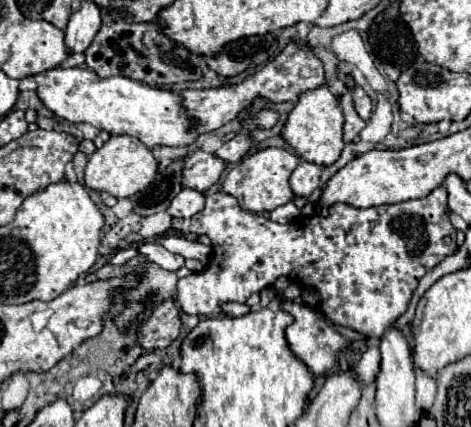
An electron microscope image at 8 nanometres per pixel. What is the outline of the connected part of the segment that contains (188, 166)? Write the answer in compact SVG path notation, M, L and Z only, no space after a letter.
M195 150L185 160L183 186L205 192L207 188L211 188L219 180L225 166L227 166L227 162L219 160L219 156L209 154L205 150Z

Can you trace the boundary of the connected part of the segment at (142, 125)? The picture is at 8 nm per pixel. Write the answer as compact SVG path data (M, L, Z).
M53 68L31 76L37 82L39 100L67 122L87 122L109 134L127 134L139 138L147 148L153 146L187 146L197 134L189 132L189 120L181 106L179 94L151 88L125 76L99 78L87 68Z

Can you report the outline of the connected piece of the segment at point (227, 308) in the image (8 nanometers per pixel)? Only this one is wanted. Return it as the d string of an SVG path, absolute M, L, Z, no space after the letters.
M235 302L225 303L221 308L225 314L231 314L234 317L241 317L251 310L247 305Z

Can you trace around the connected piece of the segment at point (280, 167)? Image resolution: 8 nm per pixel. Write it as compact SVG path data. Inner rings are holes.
M265 148L255 154L247 154L239 166L233 166L225 176L223 192L237 198L239 206L249 212L271 212L281 204L293 200L293 192L289 186L289 176L297 168L299 158L283 148Z

